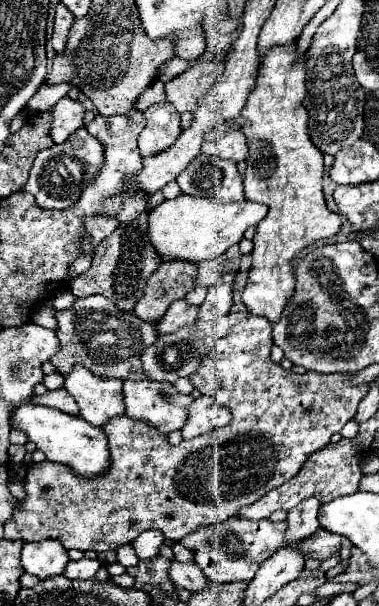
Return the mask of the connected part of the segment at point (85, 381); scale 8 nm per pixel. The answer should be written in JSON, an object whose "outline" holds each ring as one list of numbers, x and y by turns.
{"outline":[[76,363,72,371,64,375,64,389,76,399,80,417,84,417,94,427,104,425,116,415,124,415,120,379,98,377,84,365]]}

